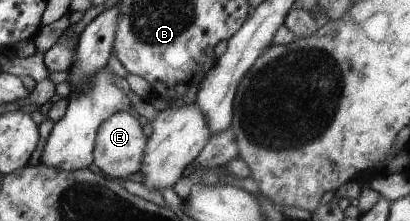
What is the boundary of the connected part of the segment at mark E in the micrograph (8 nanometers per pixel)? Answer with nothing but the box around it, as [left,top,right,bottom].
[92,112,147,179]

